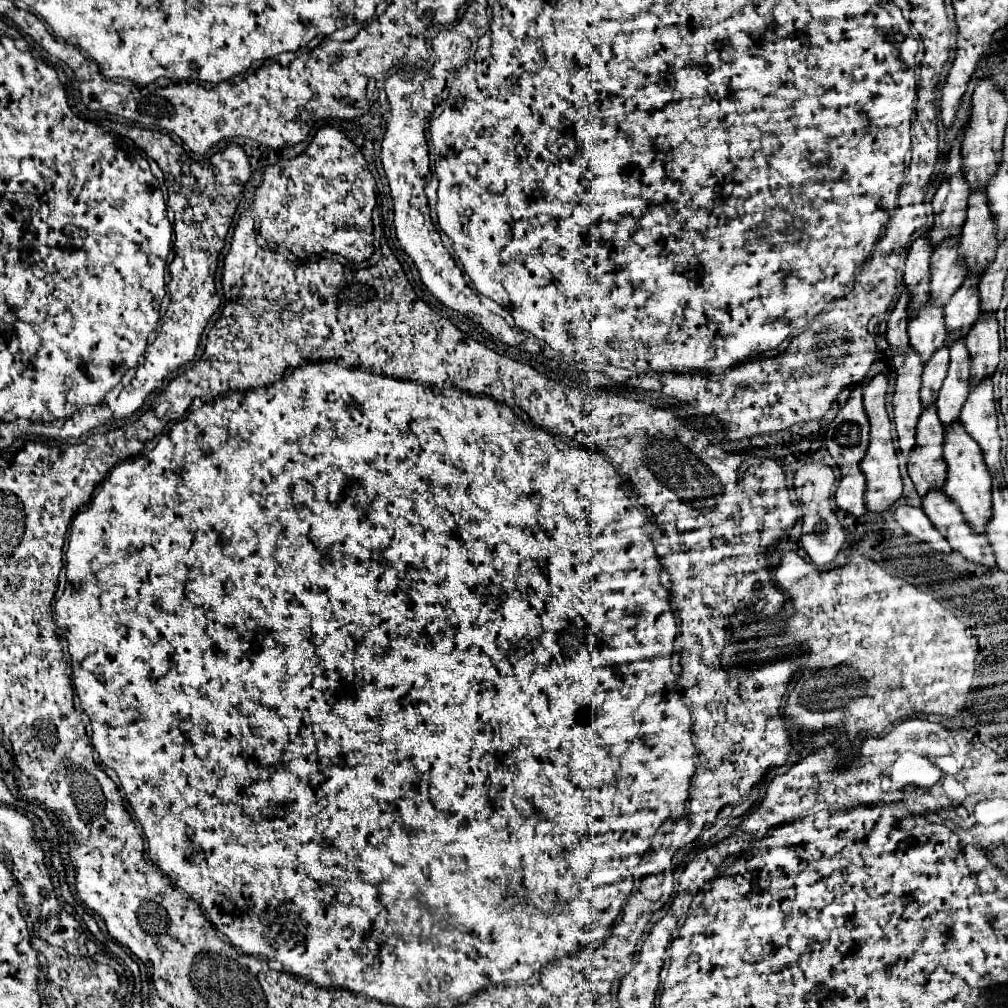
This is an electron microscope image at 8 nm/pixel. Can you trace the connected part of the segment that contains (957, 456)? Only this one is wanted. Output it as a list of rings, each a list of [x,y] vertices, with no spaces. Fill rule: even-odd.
[[[955,423],[949,429],[945,429],[943,457],[947,461],[947,481],[945,481],[943,493],[947,493],[947,497],[957,503],[959,511],[963,513],[965,521],[975,533],[985,533],[985,527],[991,521],[991,513],[993,513],[991,511],[991,475],[987,471],[979,445],[963,429],[961,423]]]

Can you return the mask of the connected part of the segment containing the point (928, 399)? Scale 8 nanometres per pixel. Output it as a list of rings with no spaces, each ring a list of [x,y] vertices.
[[[941,347],[931,361],[925,365],[923,371],[923,387],[921,387],[921,403],[923,407],[929,407],[937,401],[937,393],[943,385],[943,379],[947,375],[947,365],[949,365],[949,349]]]

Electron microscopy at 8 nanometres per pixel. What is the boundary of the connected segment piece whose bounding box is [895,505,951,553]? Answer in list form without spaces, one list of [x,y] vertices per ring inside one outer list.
[[[899,505],[895,511],[895,521],[913,537],[919,537],[919,541],[929,543],[933,551],[937,553],[951,553],[949,543],[945,537],[935,529],[935,525],[929,521],[929,517],[923,513],[921,507],[909,507]]]

